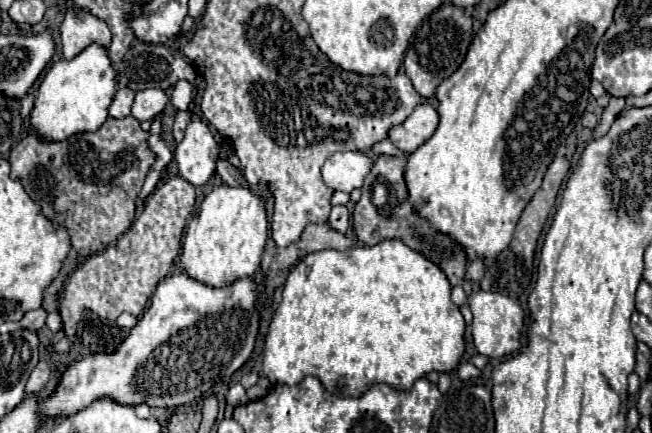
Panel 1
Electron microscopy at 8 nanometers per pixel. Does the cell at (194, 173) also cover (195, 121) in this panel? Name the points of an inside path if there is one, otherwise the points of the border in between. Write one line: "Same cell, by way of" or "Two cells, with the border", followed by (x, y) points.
Same cell, by way of (200, 171)

